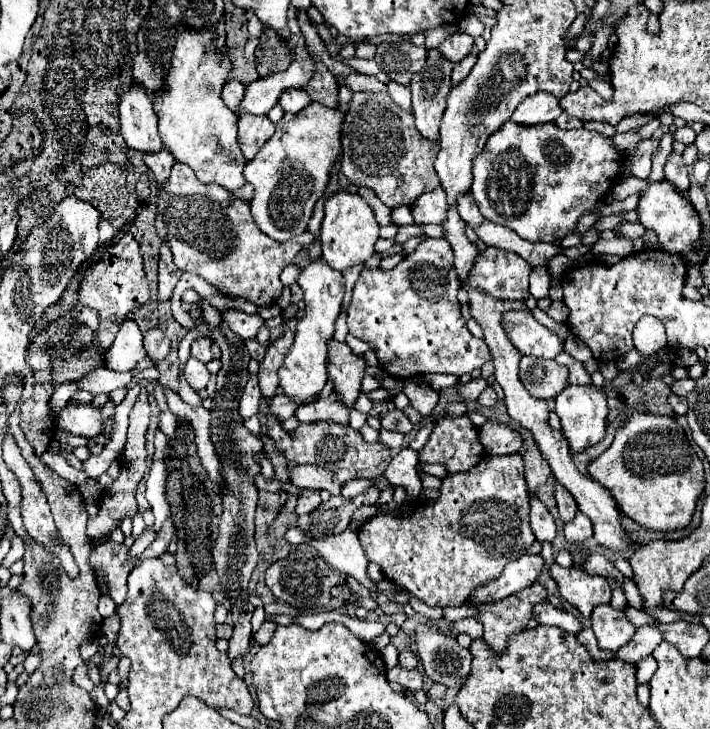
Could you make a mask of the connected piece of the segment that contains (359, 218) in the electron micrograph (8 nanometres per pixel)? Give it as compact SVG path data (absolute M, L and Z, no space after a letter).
M348 192L332 194L324 204L322 220L322 258L334 268L344 272L350 266L366 262L374 254L374 242L378 240L378 222L372 208L358 196Z

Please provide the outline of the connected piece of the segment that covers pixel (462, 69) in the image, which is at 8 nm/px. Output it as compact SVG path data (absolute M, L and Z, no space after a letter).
M468 54L464 60L460 60L458 64L454 64L454 70L452 70L452 84L454 84L454 86L460 84L460 82L468 76L468 72L470 72L472 66L476 64L476 60L478 60L476 54Z

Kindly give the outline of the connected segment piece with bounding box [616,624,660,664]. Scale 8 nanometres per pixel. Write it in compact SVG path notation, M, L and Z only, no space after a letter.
M650 624L650 626L640 626L634 634L634 638L622 646L622 650L616 652L616 658L622 658L630 664L638 664L642 658L646 658L648 654L652 654L652 650L660 644L660 632L658 626Z

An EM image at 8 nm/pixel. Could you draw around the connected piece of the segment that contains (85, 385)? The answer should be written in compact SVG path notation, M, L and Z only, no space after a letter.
M98 366L92 372L88 372L86 376L82 376L76 384L82 390L88 390L92 396L98 396L98 394L110 394L116 388L126 388L137 374L135 370L122 374L122 372L114 372L106 366Z

